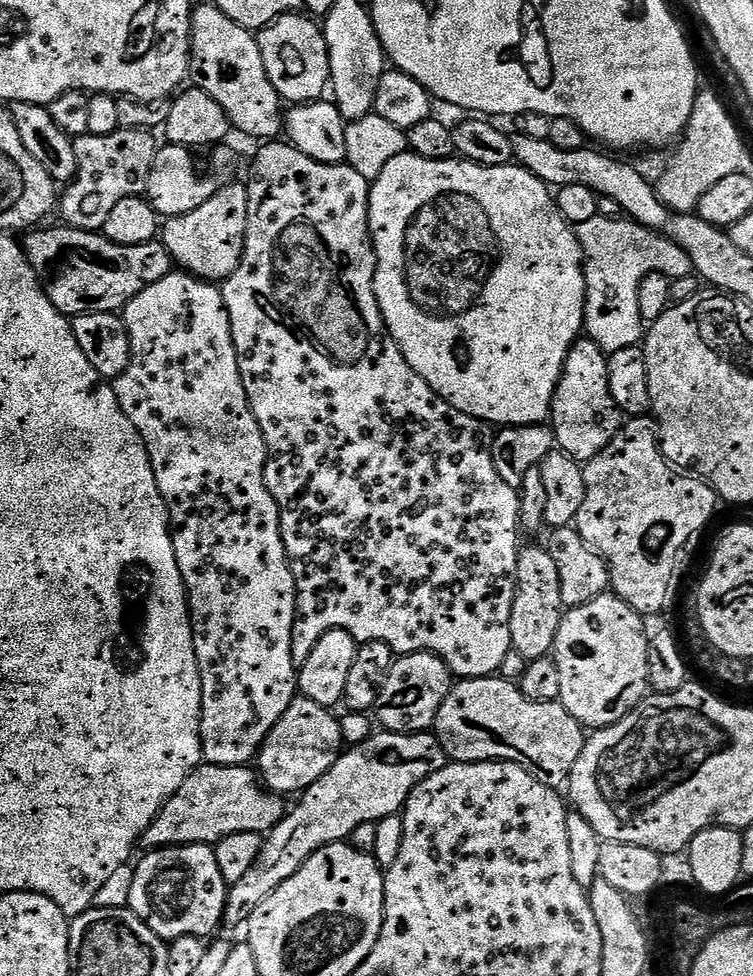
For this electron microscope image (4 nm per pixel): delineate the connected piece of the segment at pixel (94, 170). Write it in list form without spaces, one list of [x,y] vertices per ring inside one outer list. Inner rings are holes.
[[[117,128],[101,136],[77,136],[72,141],[76,174],[67,181],[58,200],[58,216],[70,228],[87,232],[103,229],[110,210],[122,198],[141,195],[148,186],[148,174],[156,157],[158,141],[143,128]]]

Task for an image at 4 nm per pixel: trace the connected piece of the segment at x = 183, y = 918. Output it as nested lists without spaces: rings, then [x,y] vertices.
[[[174,844],[171,848],[154,848],[143,853],[145,856],[134,864],[134,886],[130,886],[128,907],[154,934],[166,942],[183,936],[208,938],[216,927],[221,927],[224,918],[224,907],[228,901],[230,885],[222,878],[218,870],[218,858],[215,847],[206,844]]]

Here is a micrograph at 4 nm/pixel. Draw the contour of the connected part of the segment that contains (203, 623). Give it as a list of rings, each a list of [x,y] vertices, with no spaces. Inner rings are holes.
[[[173,270],[166,278],[158,278],[154,286],[146,286],[142,294],[129,300],[122,309],[122,319],[130,338],[130,364],[114,381],[116,397],[122,406],[122,414],[130,418],[136,432],[148,451],[150,466],[154,470],[156,485],[164,500],[167,519],[170,521],[172,545],[178,558],[178,570],[188,591],[188,612],[192,616],[194,654],[198,658],[198,670],[202,682],[202,710],[200,711],[200,750],[209,764],[239,768],[248,766],[257,759],[264,739],[272,727],[286,714],[286,710],[298,696],[298,666],[292,661],[292,631],[296,617],[296,583],[292,566],[280,533],[280,512],[272,501],[268,487],[264,484],[264,463],[268,460],[268,447],[259,422],[248,405],[248,395],[242,386],[238,370],[238,358],[232,345],[230,318],[224,305],[223,291],[215,283],[200,280],[183,270]]]

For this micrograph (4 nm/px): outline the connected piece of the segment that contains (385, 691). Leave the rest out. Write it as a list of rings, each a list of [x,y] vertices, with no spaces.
[[[412,652],[395,661],[378,694],[374,720],[389,732],[427,732],[436,723],[436,715],[446,702],[454,683],[452,672],[433,652]]]

